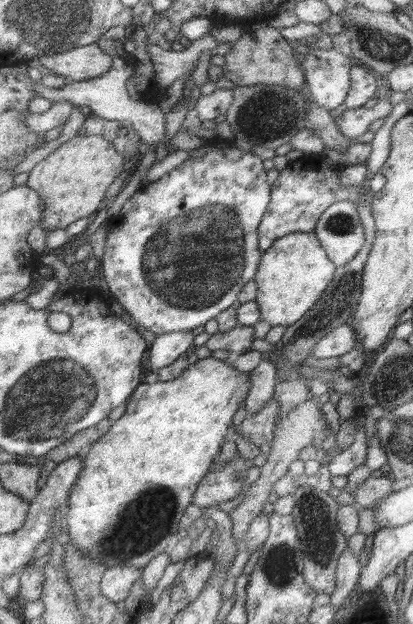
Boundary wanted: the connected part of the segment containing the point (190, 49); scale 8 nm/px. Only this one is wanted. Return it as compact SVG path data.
M210 33L192 40L192 43L182 51L162 49L161 42L146 44L146 51L156 69L155 84L163 91L169 89L182 75L194 70L201 51L213 48L215 45L216 41Z

